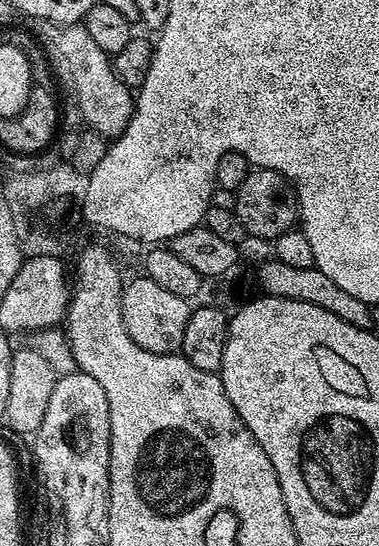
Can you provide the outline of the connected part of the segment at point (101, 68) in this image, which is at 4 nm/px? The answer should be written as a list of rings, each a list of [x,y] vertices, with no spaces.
[[[45,24],[40,28],[45,37],[45,54],[49,57],[54,72],[73,88],[77,96],[77,110],[85,121],[84,125],[95,133],[102,134],[106,140],[118,138],[135,112],[135,98],[130,87],[125,86],[114,72],[110,55],[105,54],[103,48],[95,44],[95,40],[91,40],[83,24]]]

